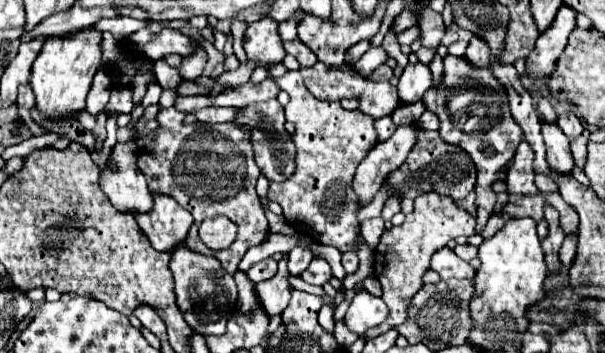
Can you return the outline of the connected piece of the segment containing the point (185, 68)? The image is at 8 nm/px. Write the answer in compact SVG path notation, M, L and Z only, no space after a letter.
M198 46L194 58L182 60L182 64L180 64L180 68L178 68L178 70L180 70L180 76L182 76L184 80L196 80L196 78L202 74L206 62L208 62L208 54L206 54L206 50L204 50L202 46Z

